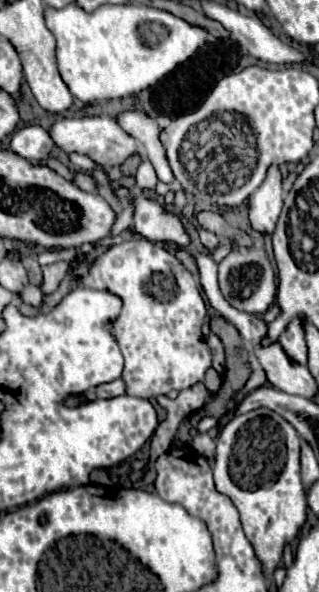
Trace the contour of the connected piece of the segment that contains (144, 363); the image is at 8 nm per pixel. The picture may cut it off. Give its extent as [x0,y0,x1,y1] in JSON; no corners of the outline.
[72,239,212,399]

